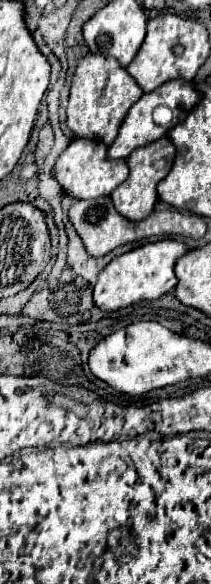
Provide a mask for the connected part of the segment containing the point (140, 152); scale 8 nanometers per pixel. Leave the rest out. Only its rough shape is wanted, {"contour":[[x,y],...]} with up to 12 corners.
{"contour":[[166,136],[126,158],[110,194],[128,220],[148,218],[176,148]]}

